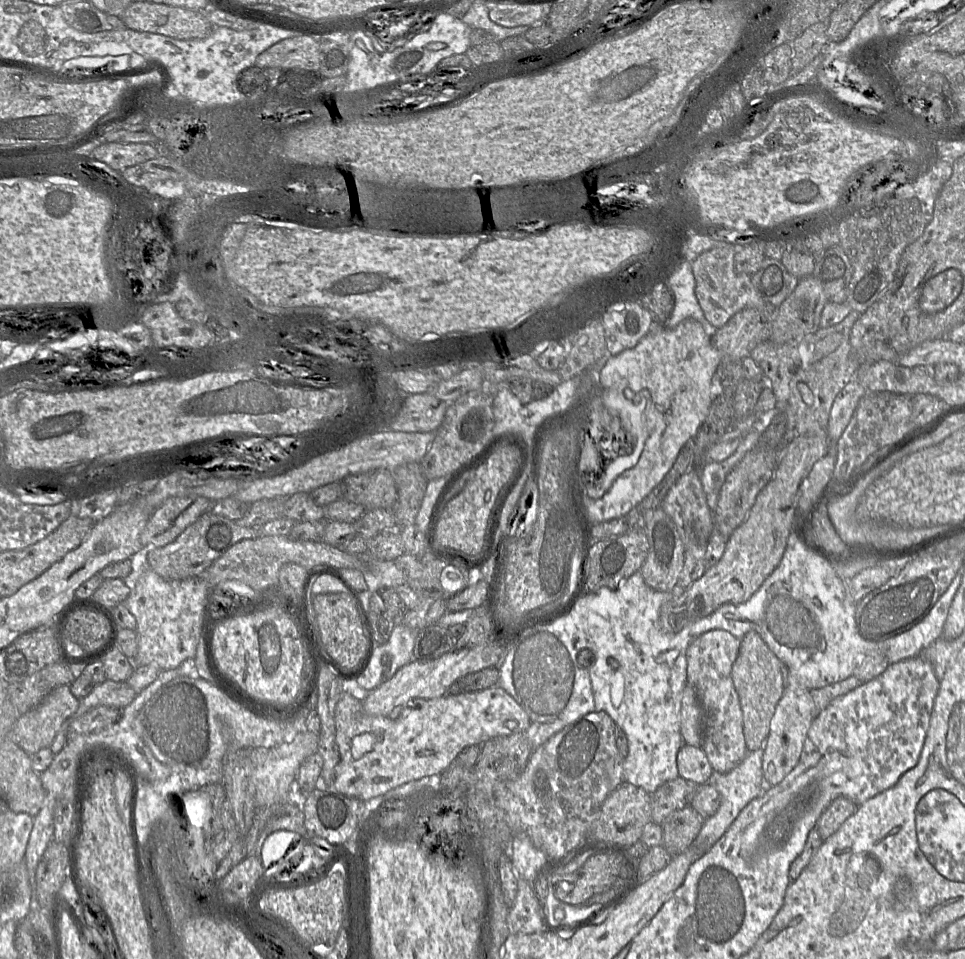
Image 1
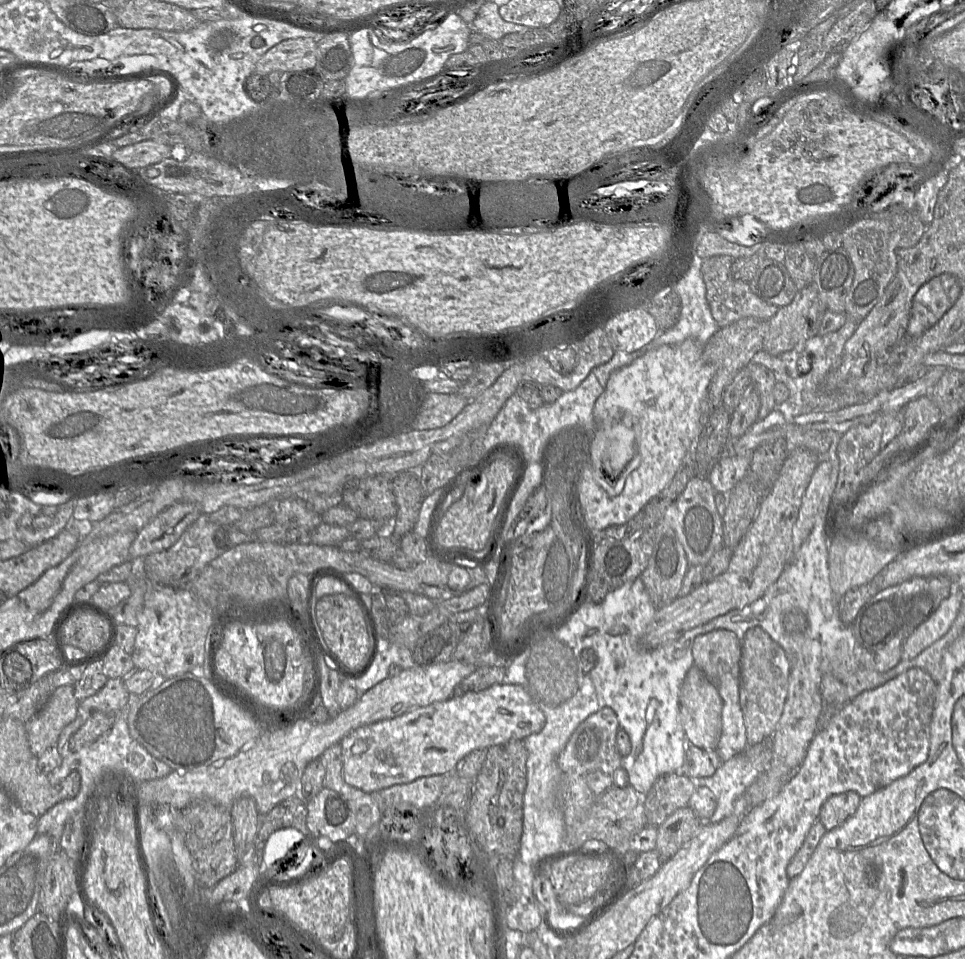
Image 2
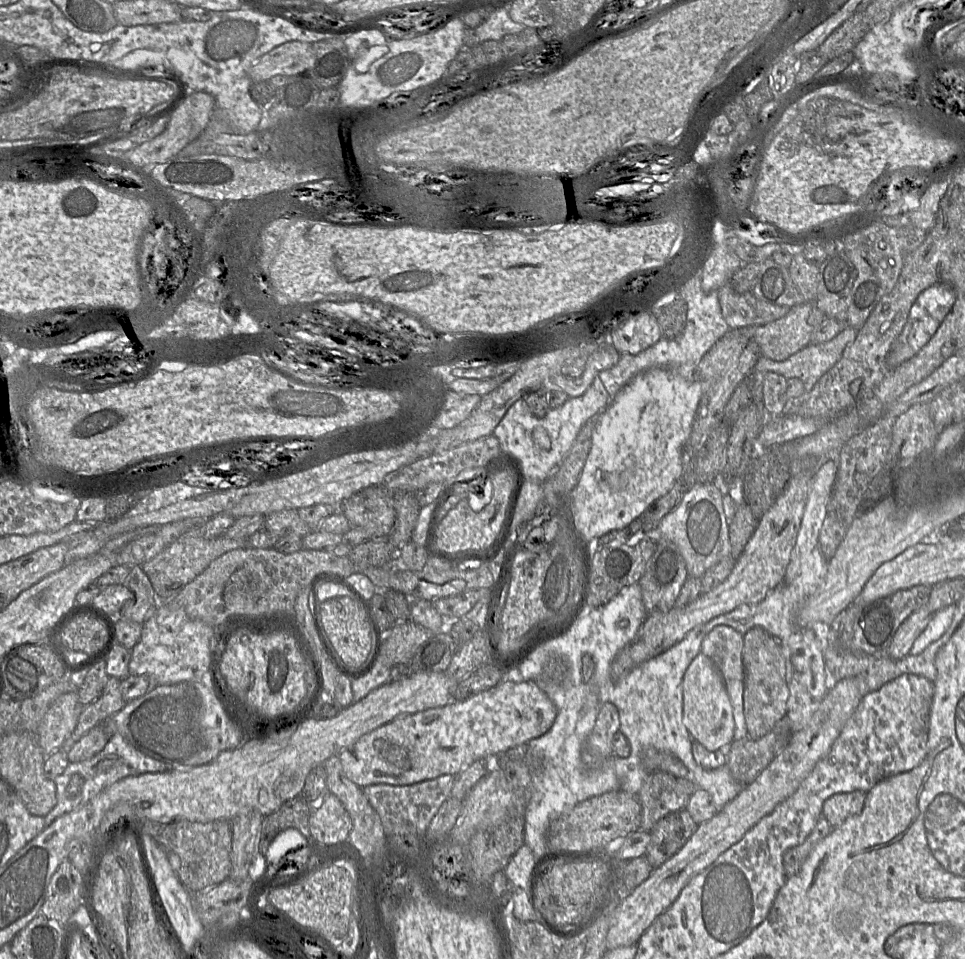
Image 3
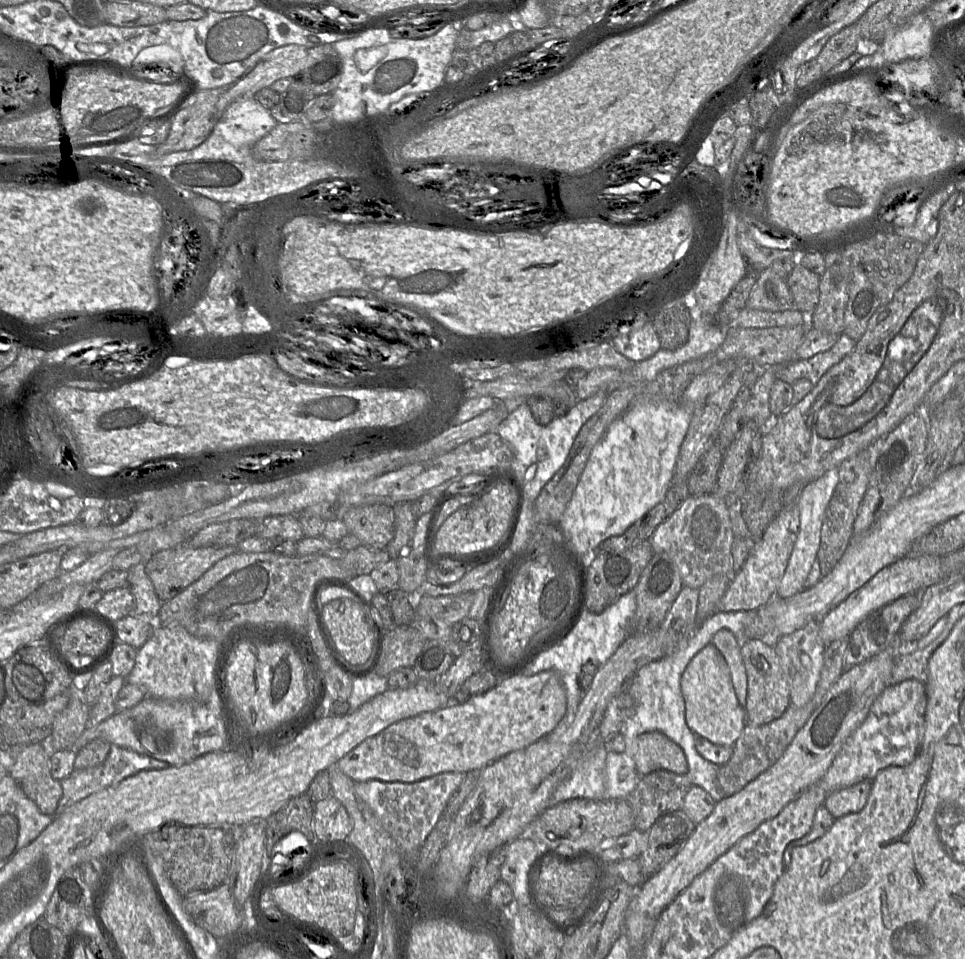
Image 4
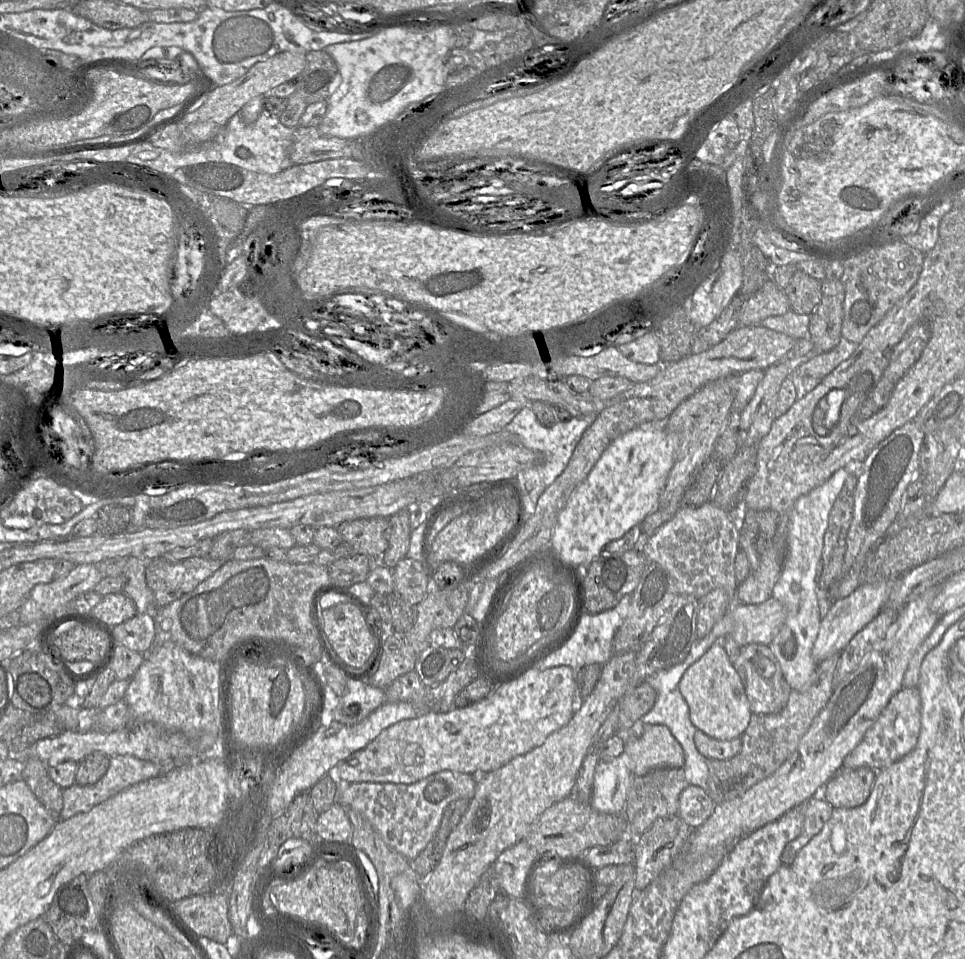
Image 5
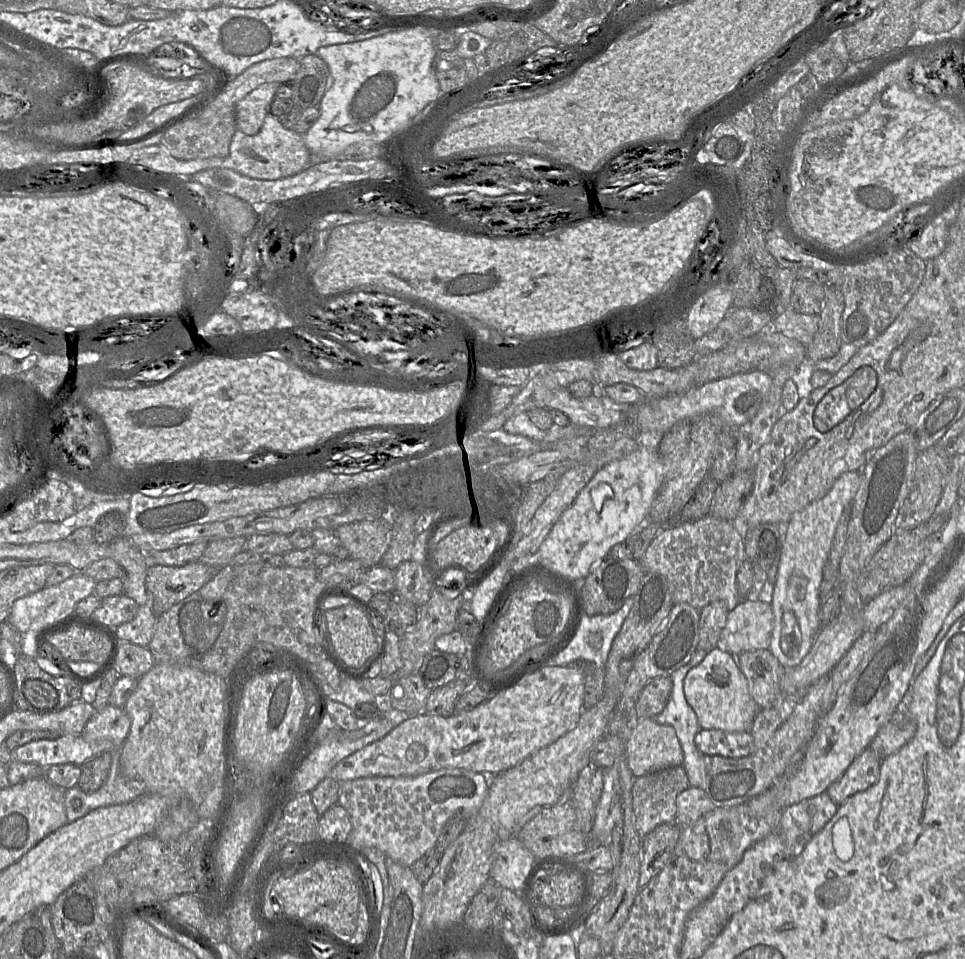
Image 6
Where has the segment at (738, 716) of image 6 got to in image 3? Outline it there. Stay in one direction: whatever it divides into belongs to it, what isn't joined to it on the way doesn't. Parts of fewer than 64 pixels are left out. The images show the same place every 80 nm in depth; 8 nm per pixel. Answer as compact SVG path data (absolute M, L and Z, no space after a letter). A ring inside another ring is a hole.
M700 652L684 673L682 688L683 723L693 740L709 751L726 749L733 741L735 723L722 676L713 661Z

